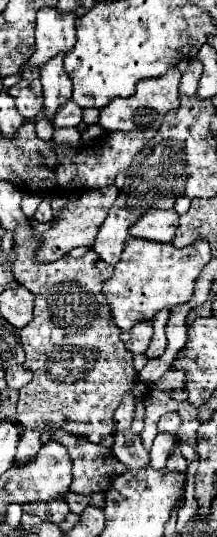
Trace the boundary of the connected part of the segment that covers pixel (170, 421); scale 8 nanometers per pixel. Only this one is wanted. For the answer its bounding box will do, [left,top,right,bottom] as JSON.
[159,411,181,435]

